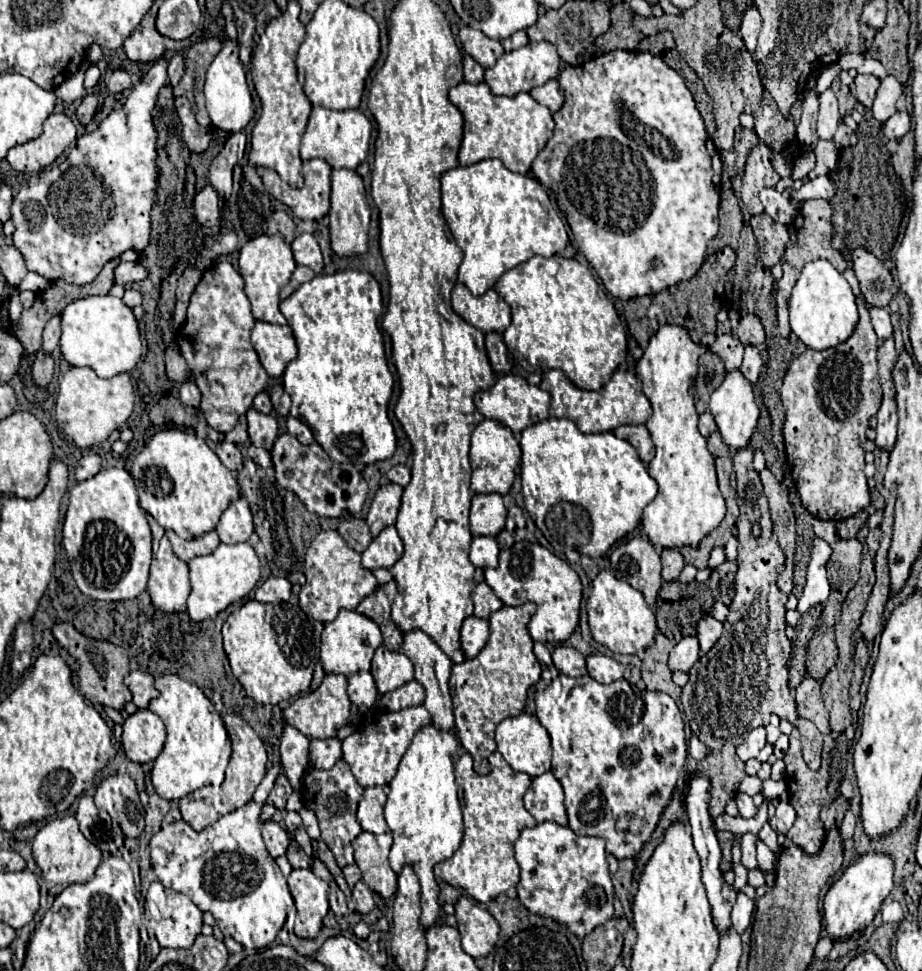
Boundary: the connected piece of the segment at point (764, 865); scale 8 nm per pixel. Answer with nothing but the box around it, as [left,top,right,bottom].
[756,838,774,872]

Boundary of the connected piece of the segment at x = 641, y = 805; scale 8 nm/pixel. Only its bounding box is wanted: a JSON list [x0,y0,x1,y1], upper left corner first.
[534,674,686,860]

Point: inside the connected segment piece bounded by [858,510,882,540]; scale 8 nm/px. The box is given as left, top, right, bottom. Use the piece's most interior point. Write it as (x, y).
(875, 520)

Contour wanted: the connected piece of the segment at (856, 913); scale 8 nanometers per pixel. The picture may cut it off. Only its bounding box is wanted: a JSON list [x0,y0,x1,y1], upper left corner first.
[824,852,894,940]

